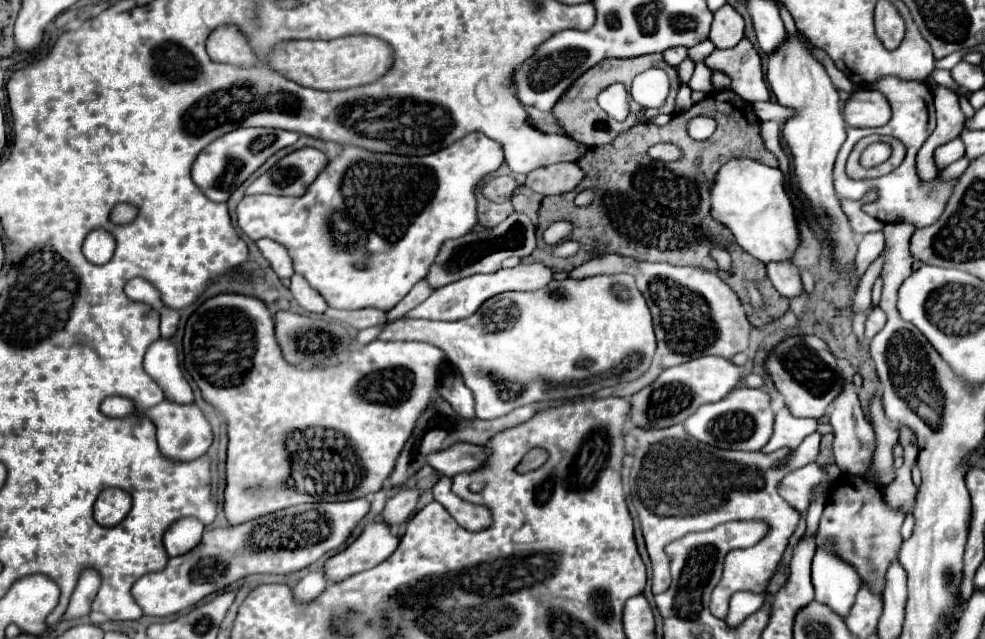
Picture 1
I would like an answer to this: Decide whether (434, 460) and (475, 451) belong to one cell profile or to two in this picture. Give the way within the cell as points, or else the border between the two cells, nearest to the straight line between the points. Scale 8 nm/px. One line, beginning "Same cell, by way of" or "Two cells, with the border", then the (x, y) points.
Same cell, by way of (454, 454)

